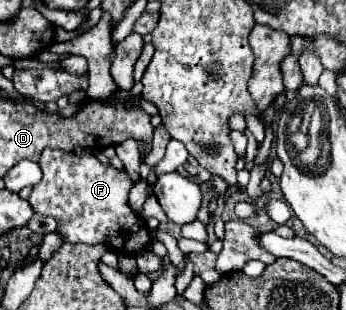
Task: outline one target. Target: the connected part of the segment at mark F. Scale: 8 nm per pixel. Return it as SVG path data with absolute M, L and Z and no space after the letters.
M44 149L40 157L40 167L44 177L32 189L28 201L36 213L58 219L58 231L68 243L104 243L108 233L114 231L116 235L110 235L108 241L114 253L138 255L150 243L146 225L128 205L128 191L134 183L124 171L104 167L92 153L74 155L60 153L58 149Z

